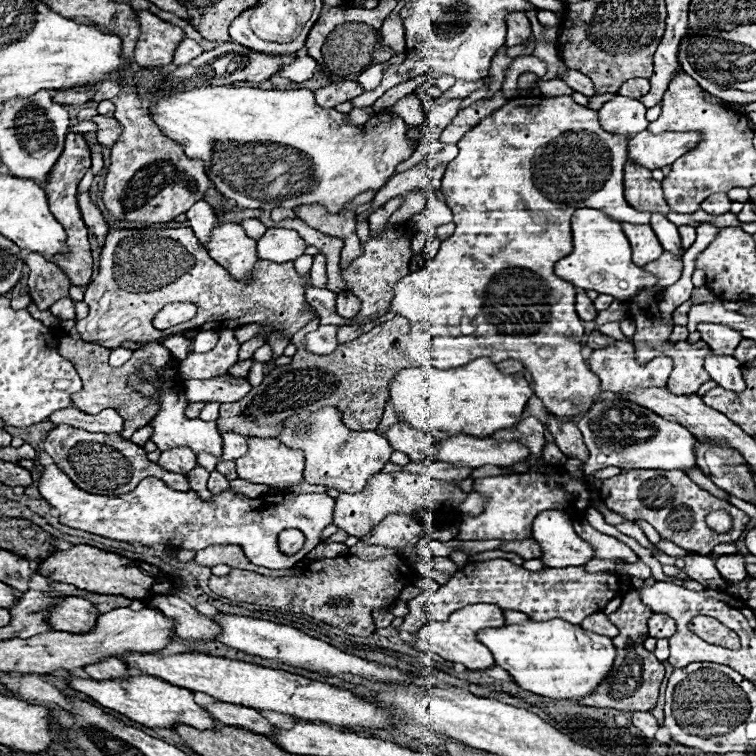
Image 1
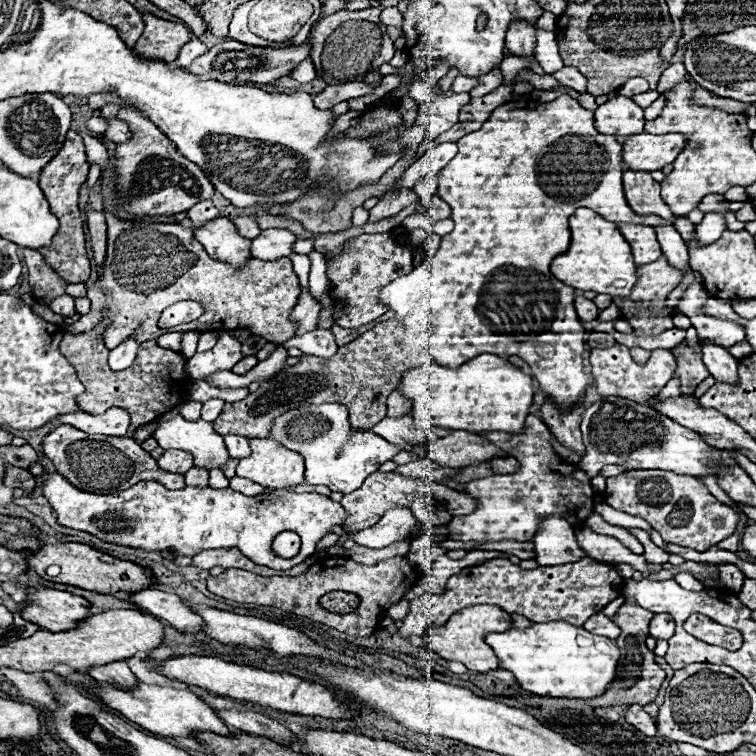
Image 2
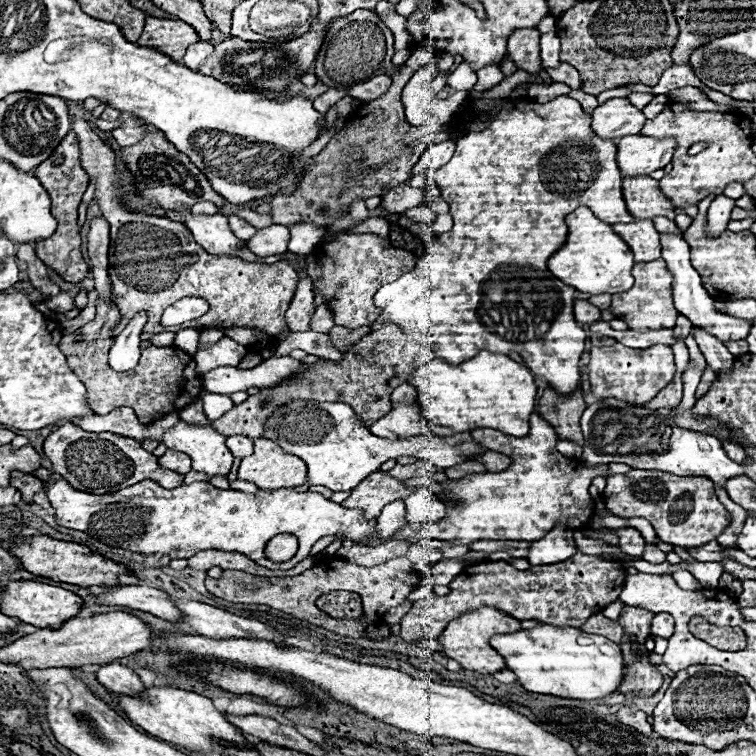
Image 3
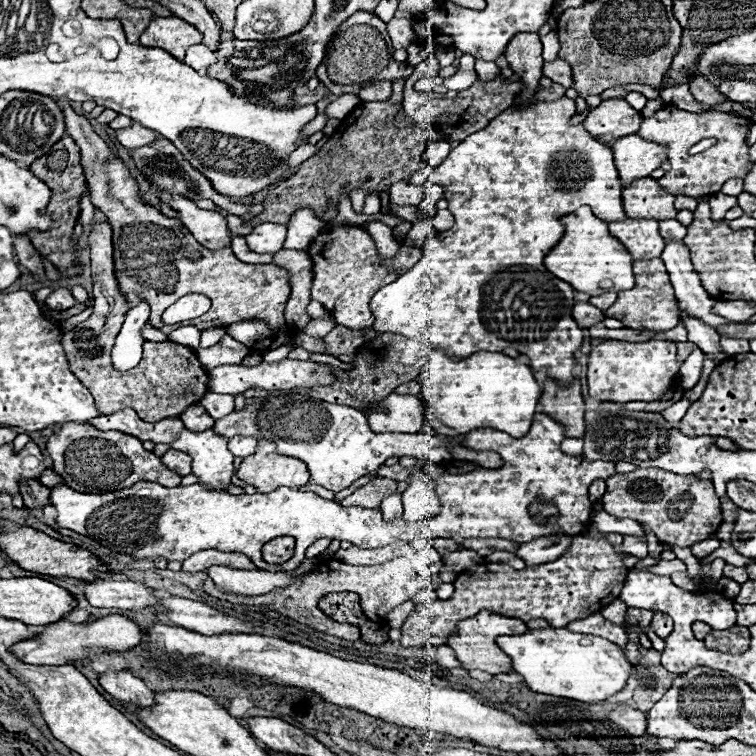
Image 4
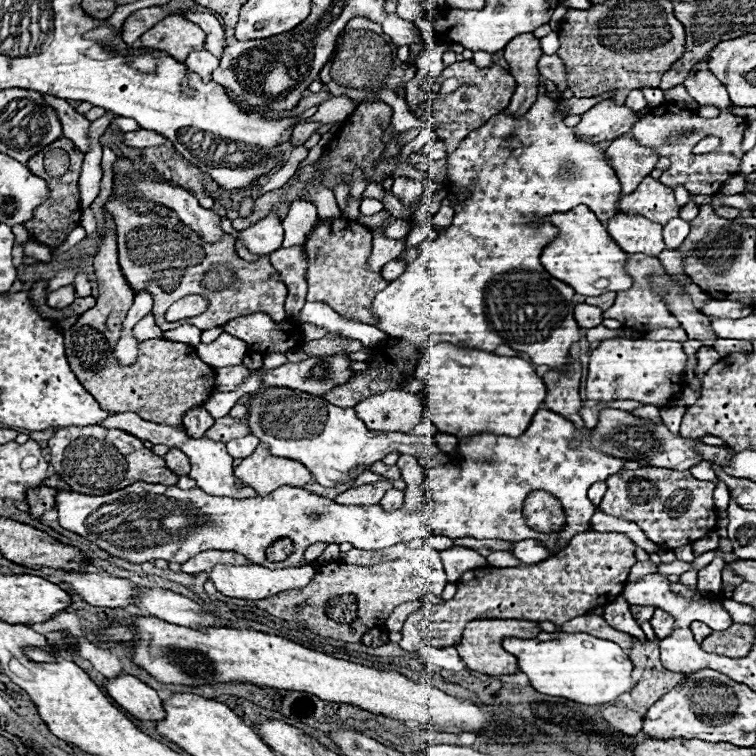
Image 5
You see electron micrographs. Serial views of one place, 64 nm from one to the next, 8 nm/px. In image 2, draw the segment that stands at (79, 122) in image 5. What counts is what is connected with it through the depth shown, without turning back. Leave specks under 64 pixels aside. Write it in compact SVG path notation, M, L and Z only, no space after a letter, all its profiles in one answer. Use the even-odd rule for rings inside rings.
M80 130L80 136L84 138L84 144L86 144L86 158L90 164L100 164L102 170L106 170L106 162L108 162L108 152L104 148L104 144L96 138L92 138L88 132ZM106 212L106 222L108 248L102 264L102 280L92 284L86 294L92 310L70 324L66 332L88 332L94 324L108 318L102 338L110 350L126 338L136 338L138 342L156 340L165 333L185 332L185 324L158 328L158 316L166 306L178 300L200 300L204 316L190 322L186 326L188 330L218 330L224 328L226 322L226 330L252 328L252 334L264 336L274 344L282 344L296 334L298 324L290 320L290 312L298 304L302 288L288 258L276 262L252 258L242 270L234 270L226 262L210 258L194 238L192 228L180 224L120 220L110 212Z

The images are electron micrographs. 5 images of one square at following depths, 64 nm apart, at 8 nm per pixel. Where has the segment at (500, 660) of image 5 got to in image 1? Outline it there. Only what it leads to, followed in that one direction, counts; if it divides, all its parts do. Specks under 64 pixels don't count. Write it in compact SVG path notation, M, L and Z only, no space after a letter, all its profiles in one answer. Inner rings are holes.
M472 604L454 612L446 622L430 620L430 624L424 624L420 628L420 632L412 634L414 642L410 646L420 652L436 652L450 662L464 664L468 670L486 670L486 668L494 666L494 658L490 656L490 650L476 640L476 632L482 628L500 628L500 626L504 626L504 616L498 606Z

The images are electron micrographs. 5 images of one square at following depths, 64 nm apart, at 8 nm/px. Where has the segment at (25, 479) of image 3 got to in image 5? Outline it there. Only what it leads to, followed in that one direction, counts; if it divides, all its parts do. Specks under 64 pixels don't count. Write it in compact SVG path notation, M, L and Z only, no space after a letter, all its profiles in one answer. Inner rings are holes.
M38 486L38 488L30 488L30 492L26 494L26 502L30 504L30 514L34 518L42 516L46 510L56 506L56 488L48 488L48 486Z

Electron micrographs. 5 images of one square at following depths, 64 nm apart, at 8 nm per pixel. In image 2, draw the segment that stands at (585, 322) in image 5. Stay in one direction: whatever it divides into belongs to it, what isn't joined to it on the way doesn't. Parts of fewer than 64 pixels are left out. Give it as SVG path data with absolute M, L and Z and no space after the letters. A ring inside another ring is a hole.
M576 296L574 306L576 306L578 318L580 318L582 322L592 322L592 320L596 320L596 318L598 318L598 314L600 314L600 310L596 308L596 304L594 304L592 300L584 298L584 296Z

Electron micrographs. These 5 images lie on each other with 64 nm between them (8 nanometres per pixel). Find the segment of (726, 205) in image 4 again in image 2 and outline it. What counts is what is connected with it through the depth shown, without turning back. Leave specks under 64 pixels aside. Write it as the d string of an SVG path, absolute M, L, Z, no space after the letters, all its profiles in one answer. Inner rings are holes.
M728 210L704 214L704 220L702 220L700 224L696 224L696 240L698 240L698 246L714 242L714 240L724 232L724 228L726 228L726 224L724 224L724 214L726 214L726 212L728 212Z

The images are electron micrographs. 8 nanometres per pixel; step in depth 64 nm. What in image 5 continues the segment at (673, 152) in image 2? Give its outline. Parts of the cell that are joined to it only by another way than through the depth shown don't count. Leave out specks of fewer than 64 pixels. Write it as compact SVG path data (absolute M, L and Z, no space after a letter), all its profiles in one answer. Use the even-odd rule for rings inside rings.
M628 134L616 138L608 146L606 156L620 178L622 196L630 194L638 182L642 182L642 178L646 178L656 168L656 162L660 160L656 150L638 144L638 140Z

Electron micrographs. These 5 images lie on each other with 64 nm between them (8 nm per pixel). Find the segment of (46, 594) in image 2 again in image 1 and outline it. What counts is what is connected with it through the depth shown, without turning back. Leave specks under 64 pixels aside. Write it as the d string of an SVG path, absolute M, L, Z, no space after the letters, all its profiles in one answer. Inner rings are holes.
M66 596L50 610L48 622L52 628L62 628L64 632L90 632L98 616L100 612L88 600Z

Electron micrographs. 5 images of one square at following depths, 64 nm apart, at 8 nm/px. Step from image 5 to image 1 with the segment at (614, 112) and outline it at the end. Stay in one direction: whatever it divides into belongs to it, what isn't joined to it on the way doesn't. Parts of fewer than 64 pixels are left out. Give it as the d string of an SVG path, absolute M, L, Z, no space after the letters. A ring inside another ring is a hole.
M616 94L598 110L598 114L602 128L606 128L606 132L638 134L648 128L646 108L636 98Z

